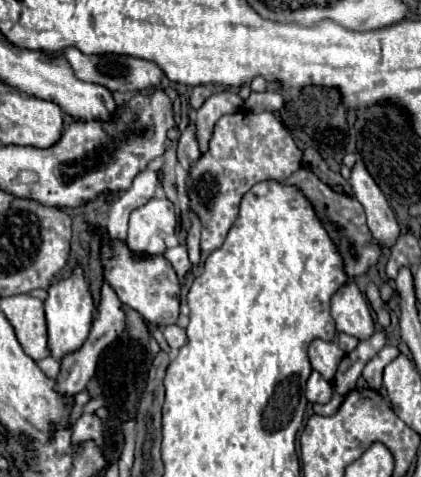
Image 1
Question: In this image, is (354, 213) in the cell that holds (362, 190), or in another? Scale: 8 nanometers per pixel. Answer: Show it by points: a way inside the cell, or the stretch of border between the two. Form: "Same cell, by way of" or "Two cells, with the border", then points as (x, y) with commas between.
Two cells, with the border (352, 195), (364, 207), (368, 228), (370, 229), (372, 236), (378, 241), (380, 248), (384, 251)

